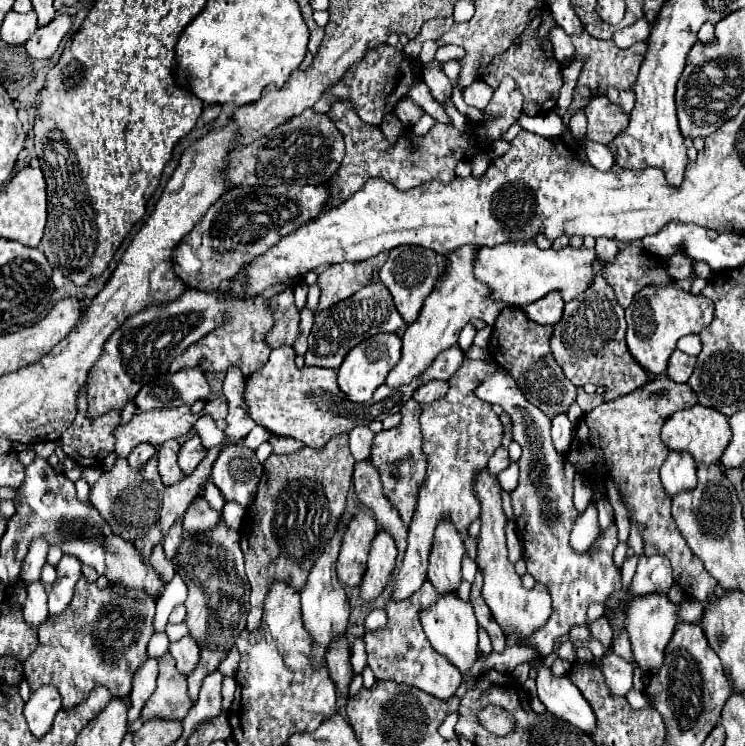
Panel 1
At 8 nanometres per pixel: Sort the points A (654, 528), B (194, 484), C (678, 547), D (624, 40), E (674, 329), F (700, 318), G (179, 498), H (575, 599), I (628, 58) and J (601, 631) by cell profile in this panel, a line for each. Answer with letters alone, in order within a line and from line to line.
A C
B G
D
E F
H
I
J

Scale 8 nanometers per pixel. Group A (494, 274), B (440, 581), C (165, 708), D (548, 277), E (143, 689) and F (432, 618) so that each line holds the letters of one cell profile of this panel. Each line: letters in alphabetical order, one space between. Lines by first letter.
A D
B
C
E
F

